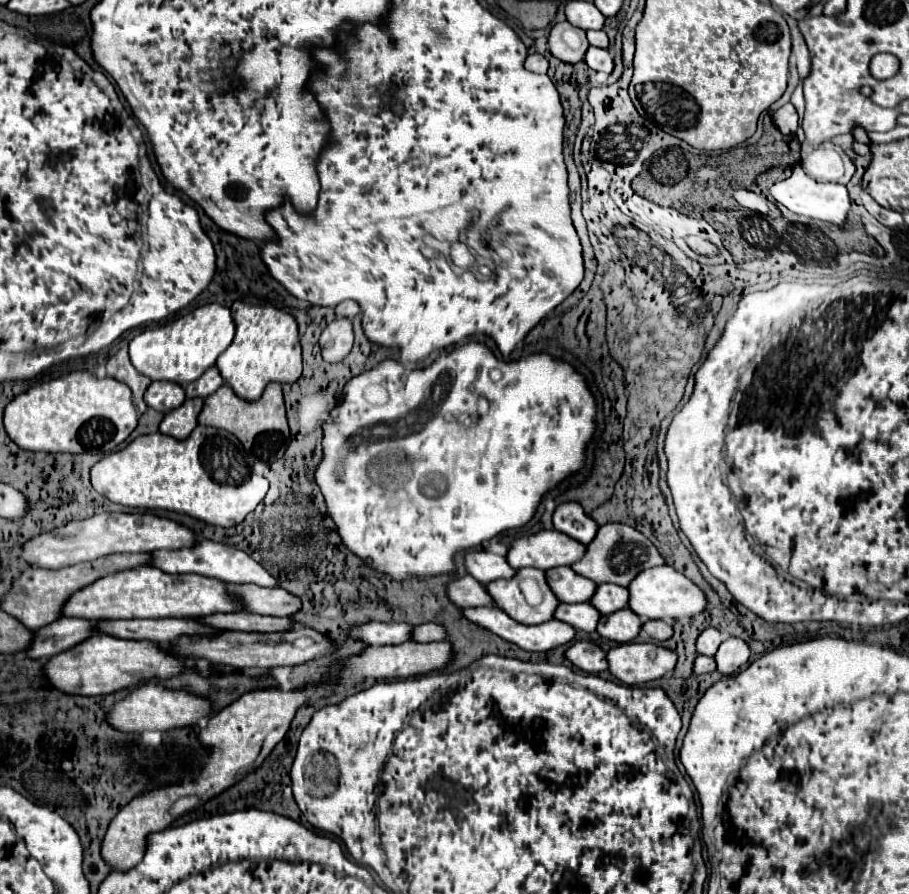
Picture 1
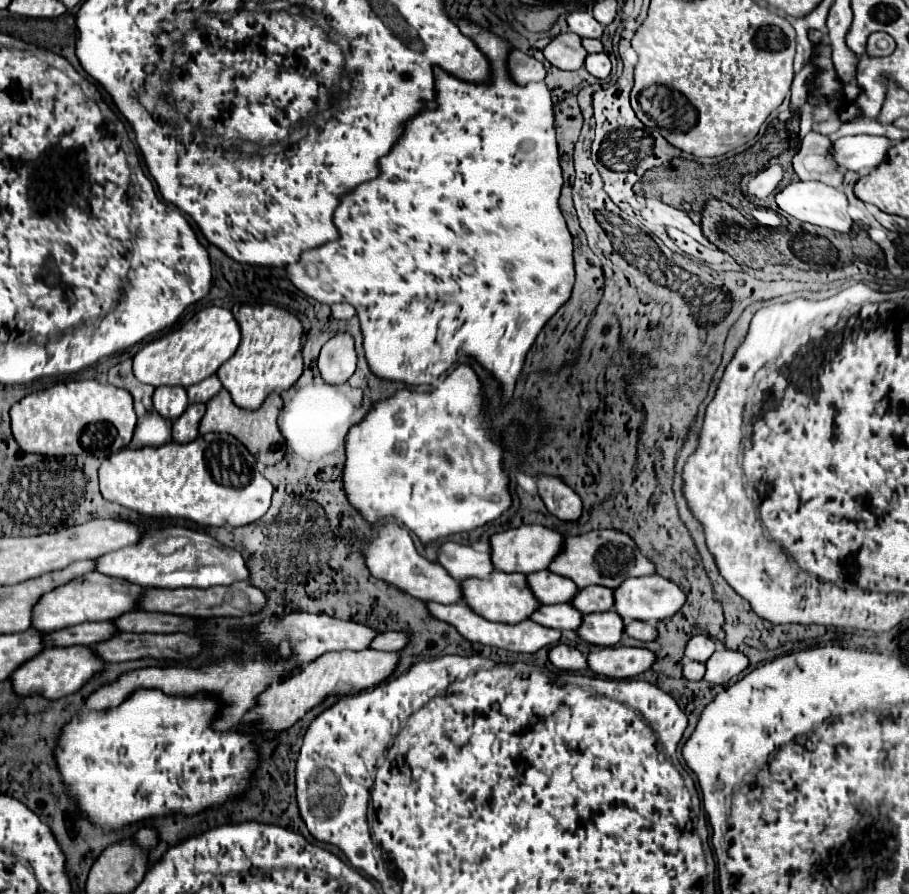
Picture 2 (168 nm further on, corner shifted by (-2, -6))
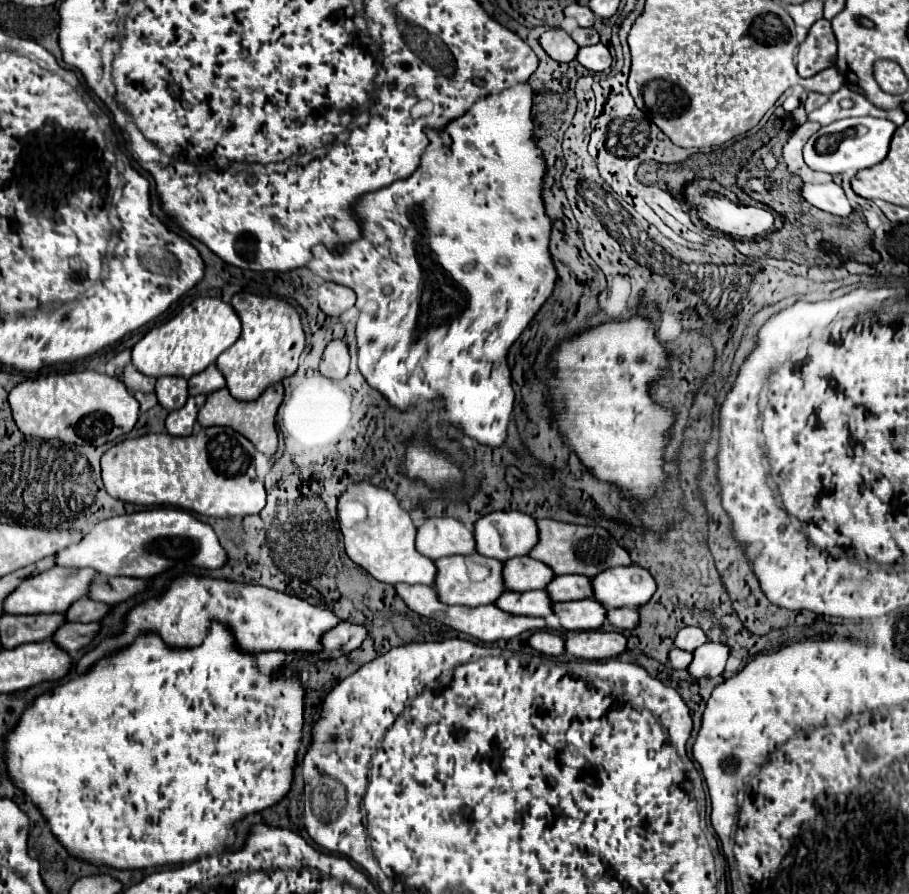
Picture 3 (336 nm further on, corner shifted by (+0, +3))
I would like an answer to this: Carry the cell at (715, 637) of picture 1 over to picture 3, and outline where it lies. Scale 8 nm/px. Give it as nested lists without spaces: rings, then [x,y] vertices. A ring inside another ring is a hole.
[[[686,626],[682,628],[678,634],[676,634],[676,640],[674,640],[674,646],[680,648],[680,650],[686,650],[686,652],[692,652],[696,650],[698,646],[702,646],[706,642],[706,634],[696,628],[696,626]]]

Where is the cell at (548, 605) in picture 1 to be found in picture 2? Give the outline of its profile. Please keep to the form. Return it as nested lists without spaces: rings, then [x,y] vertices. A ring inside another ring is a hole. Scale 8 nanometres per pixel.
[[[496,571],[490,579],[468,579],[462,581],[462,593],[464,593],[464,601],[478,611],[480,615],[484,615],[490,621],[498,621],[498,623],[508,623],[508,625],[518,625],[526,619],[532,617],[532,613],[542,605],[534,593],[530,591],[528,583],[526,583],[526,575],[522,573],[504,573],[504,571]]]

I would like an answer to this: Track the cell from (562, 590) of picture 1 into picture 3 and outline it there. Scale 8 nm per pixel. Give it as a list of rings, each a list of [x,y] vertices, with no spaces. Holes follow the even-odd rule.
[[[520,556],[520,558],[510,558],[504,564],[504,586],[508,590],[538,590],[544,588],[546,582],[554,576],[552,570],[548,570],[542,562],[536,562],[534,558]]]

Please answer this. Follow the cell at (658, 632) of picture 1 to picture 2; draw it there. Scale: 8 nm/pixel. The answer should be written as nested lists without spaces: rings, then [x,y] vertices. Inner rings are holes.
[[[644,621],[626,623],[626,633],[634,639],[640,639],[640,641],[654,641],[658,637],[656,625],[654,623],[644,623]]]

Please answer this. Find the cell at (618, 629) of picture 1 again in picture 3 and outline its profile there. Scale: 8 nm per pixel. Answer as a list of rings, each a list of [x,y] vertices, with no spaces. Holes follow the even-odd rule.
[[[594,598],[574,602],[554,602],[552,612],[560,618],[564,630],[596,630],[604,622],[606,608]]]

